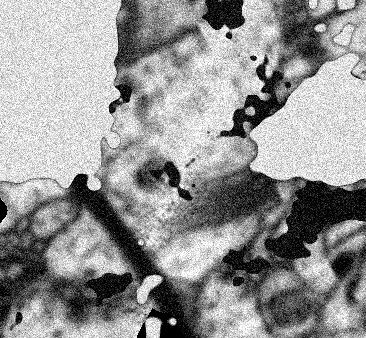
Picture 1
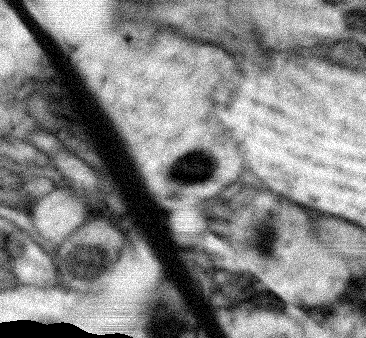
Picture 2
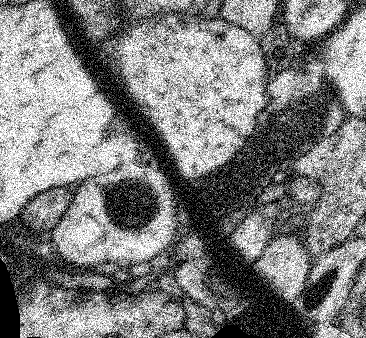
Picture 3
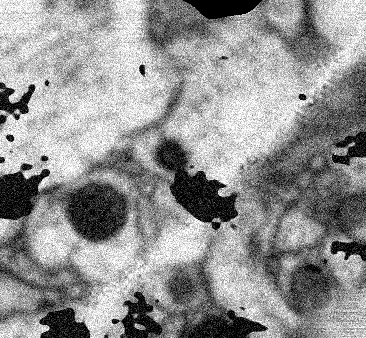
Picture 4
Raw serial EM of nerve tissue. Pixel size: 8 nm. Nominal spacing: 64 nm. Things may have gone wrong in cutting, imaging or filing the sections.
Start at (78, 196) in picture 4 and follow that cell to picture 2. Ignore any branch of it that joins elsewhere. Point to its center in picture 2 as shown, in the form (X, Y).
(275, 261)

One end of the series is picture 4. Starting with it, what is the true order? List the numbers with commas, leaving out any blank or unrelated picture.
4, 3, 1, 2

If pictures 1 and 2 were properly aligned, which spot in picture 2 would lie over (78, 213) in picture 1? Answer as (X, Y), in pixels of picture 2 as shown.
(317, 232)

